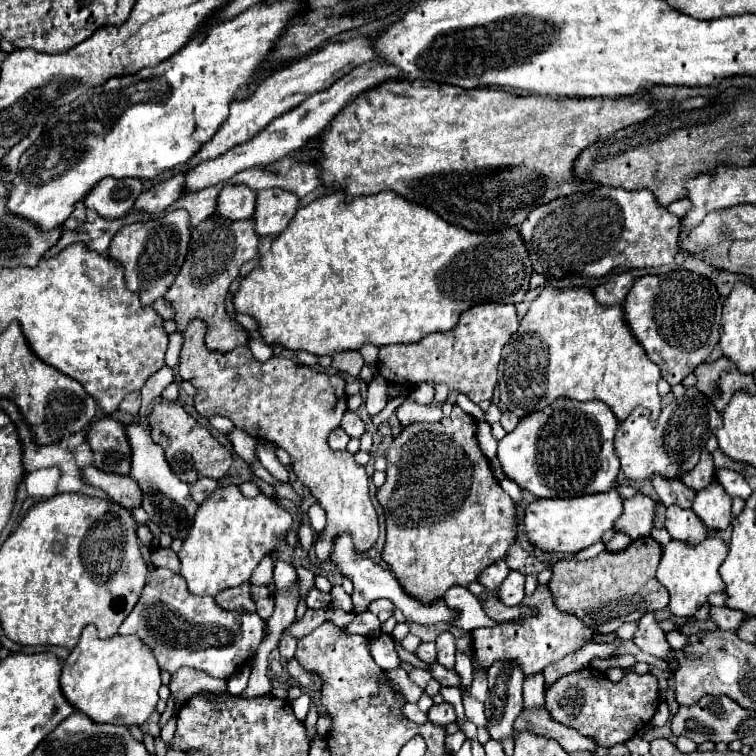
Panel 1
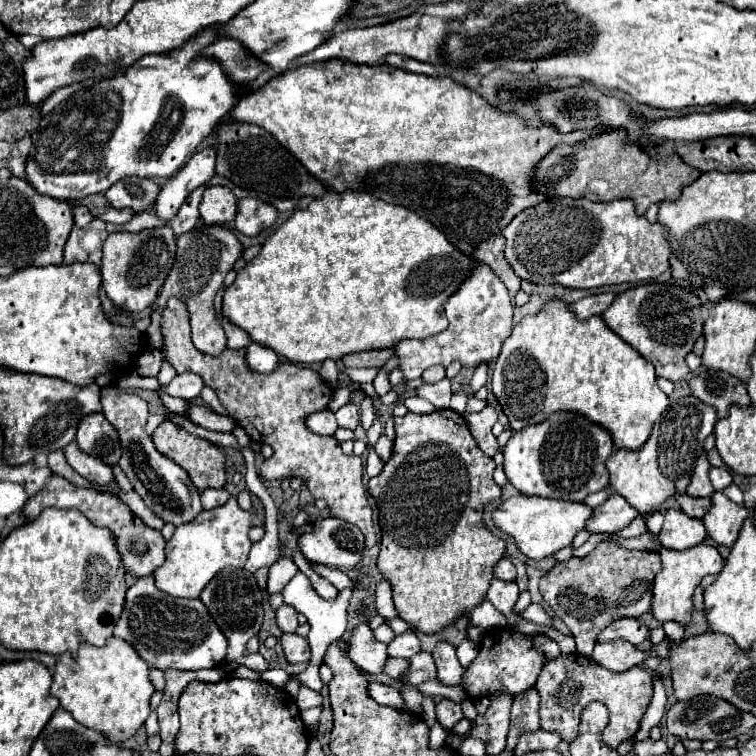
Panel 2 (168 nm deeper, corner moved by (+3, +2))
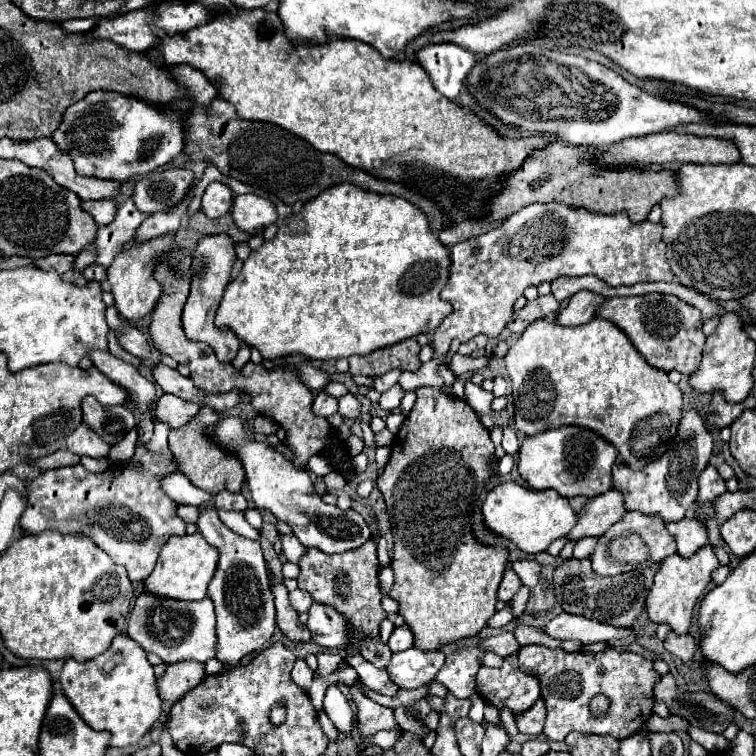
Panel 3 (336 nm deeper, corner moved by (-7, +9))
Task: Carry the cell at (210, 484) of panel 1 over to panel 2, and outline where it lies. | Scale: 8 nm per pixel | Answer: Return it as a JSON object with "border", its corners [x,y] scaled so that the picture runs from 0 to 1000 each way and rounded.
{"border":[[[271,646],[266,648],[266,667],[271,675],[292,669],[303,661],[303,651],[298,646]]]}

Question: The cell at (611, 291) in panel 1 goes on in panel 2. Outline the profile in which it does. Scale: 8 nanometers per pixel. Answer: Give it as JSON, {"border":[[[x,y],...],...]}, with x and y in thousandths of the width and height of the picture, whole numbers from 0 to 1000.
{"border":[[[798,386],[798,389],[769,394],[766,399],[755,402],[755,407],[766,423],[774,423],[774,421],[782,421],[787,415],[798,415],[808,405],[811,394],[813,394],[811,386]]]}

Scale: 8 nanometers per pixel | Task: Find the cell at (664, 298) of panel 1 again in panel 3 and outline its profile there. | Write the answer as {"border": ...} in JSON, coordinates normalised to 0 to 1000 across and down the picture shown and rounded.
{"border":[[[856,388],[845,393],[808,393],[790,406],[787,419],[813,427],[851,470],[851,475],[874,491],[898,491],[914,496],[927,483],[933,443],[927,438],[925,409],[903,401],[893,390]]]}

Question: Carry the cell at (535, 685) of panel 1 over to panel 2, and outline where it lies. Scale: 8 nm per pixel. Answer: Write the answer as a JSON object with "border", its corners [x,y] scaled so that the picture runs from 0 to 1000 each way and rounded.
{"border":[[[708,910],[684,918],[676,937],[676,966],[671,976],[671,992],[676,995],[684,984],[687,971],[705,968],[713,963],[713,915]]]}

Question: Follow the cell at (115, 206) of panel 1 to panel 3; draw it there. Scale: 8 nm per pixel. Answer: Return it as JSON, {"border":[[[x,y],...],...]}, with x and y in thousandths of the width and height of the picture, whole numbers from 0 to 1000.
{"border":[[[213,224],[197,229],[179,245],[176,266],[189,282],[218,282],[234,274],[255,245],[253,224]]]}

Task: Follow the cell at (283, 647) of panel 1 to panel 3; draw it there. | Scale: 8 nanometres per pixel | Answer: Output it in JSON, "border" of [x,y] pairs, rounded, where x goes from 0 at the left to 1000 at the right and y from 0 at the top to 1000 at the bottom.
{"border":[[[398,779],[385,782],[382,792],[385,792],[385,800],[393,806],[393,811],[406,811],[409,803],[411,803],[411,798],[414,798],[411,787],[406,782],[398,782]]]}

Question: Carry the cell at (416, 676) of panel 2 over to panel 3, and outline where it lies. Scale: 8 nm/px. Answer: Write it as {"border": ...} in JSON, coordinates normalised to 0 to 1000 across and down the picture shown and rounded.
{"border":[[[538,858],[522,864],[512,877],[512,890],[517,901],[530,911],[552,911],[573,901],[575,890],[583,885],[589,874],[586,861],[557,861],[557,858]]]}

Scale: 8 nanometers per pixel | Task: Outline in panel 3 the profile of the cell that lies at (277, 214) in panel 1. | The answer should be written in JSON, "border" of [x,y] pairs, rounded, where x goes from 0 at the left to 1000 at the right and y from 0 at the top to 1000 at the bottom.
{"border":[[[313,258],[306,271],[306,287],[311,298],[332,311],[348,308],[366,292],[364,271],[343,258]]]}

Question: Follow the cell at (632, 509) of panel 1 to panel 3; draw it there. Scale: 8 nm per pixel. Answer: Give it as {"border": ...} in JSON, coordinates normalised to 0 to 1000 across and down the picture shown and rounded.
{"border":[[[806,647],[803,652],[776,660],[774,671],[763,679],[761,697],[750,705],[753,716],[763,716],[771,710],[795,710],[811,692],[829,679],[824,673],[824,657],[816,647]]]}

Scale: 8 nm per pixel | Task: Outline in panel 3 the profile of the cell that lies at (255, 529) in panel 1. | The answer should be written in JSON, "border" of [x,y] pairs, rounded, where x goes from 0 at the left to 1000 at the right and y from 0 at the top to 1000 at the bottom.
{"border":[[[266,705],[226,710],[221,721],[213,726],[208,747],[202,758],[192,766],[189,779],[208,790],[224,790],[237,795],[266,795],[274,787],[274,774],[284,758],[287,747],[287,726],[279,726],[274,716],[269,716]]]}

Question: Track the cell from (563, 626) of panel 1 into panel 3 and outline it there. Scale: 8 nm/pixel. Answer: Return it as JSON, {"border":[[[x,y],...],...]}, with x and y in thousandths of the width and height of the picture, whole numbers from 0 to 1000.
{"border":[[[676,866],[668,872],[665,882],[631,890],[631,917],[642,925],[642,930],[647,930],[657,938],[673,938],[679,943],[679,948],[684,948],[689,943],[694,943],[697,938],[702,938],[702,933],[716,922],[716,909],[713,909],[713,898],[708,898],[687,885],[684,866]]]}

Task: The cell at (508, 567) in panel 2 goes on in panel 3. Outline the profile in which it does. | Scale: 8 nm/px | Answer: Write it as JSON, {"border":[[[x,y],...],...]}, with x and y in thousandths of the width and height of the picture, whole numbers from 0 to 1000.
{"border":[[[684,742],[676,747],[679,755],[687,761],[689,771],[697,776],[708,776],[713,771],[713,761],[716,761],[716,747],[710,742]]]}

